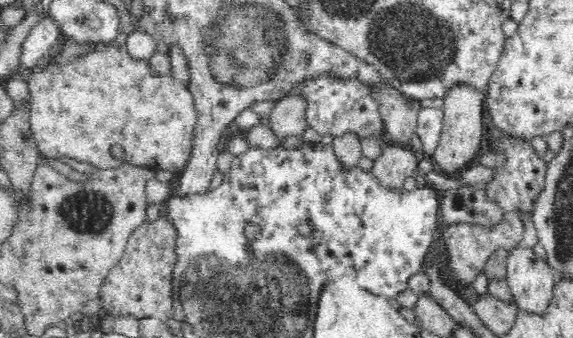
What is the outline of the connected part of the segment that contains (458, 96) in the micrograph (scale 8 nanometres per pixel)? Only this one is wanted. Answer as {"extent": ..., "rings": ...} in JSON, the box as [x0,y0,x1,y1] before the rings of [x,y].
{"extent":[429,86,488,179],"rings":[[[457,86],[440,102],[444,109],[444,127],[441,131],[439,146],[429,157],[433,158],[437,172],[441,172],[445,178],[460,179],[461,172],[469,168],[484,151],[481,142],[488,129],[481,114],[483,100],[483,94],[477,94],[466,86],[461,88]]]}

